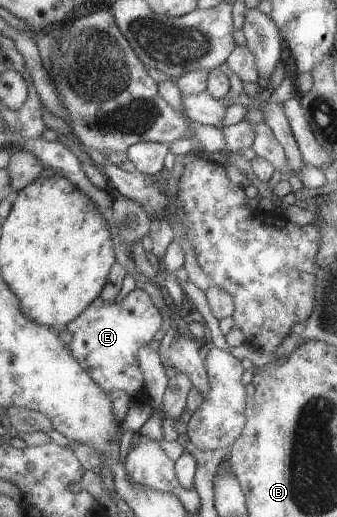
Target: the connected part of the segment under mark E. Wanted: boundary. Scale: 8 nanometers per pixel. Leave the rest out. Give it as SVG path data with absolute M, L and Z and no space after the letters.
M138 284L116 304L96 297L76 318L65 324L72 335L66 346L76 362L111 398L113 417L118 425L123 421L130 404L146 397L143 374L136 362L135 352L150 342L162 324L160 319L160 311Z

